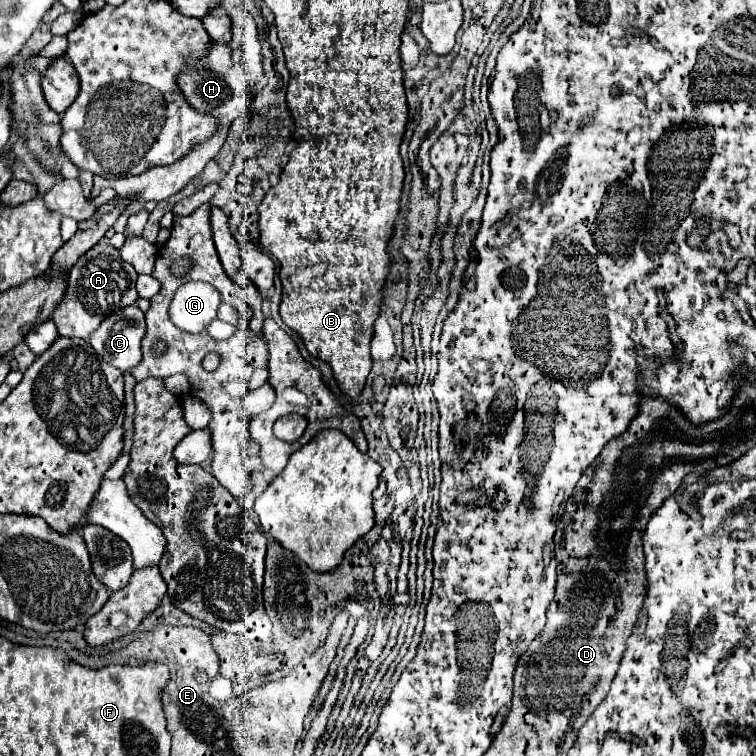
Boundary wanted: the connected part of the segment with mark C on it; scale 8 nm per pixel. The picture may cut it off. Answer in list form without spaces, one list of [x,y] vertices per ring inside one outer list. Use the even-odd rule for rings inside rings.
[[[132,304],[106,318],[96,332],[90,334],[88,342],[104,358],[104,362],[128,372],[142,358],[140,340],[144,336],[146,322],[144,312]]]

